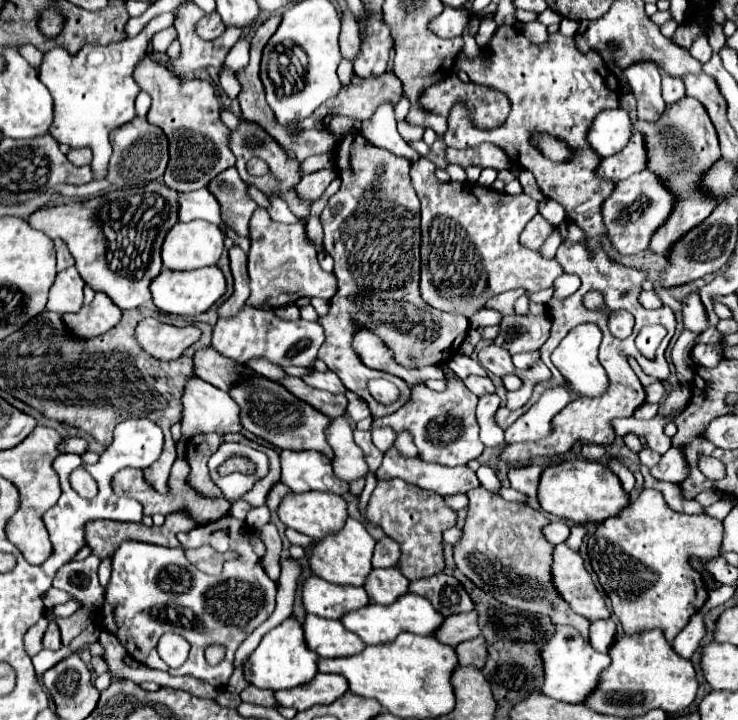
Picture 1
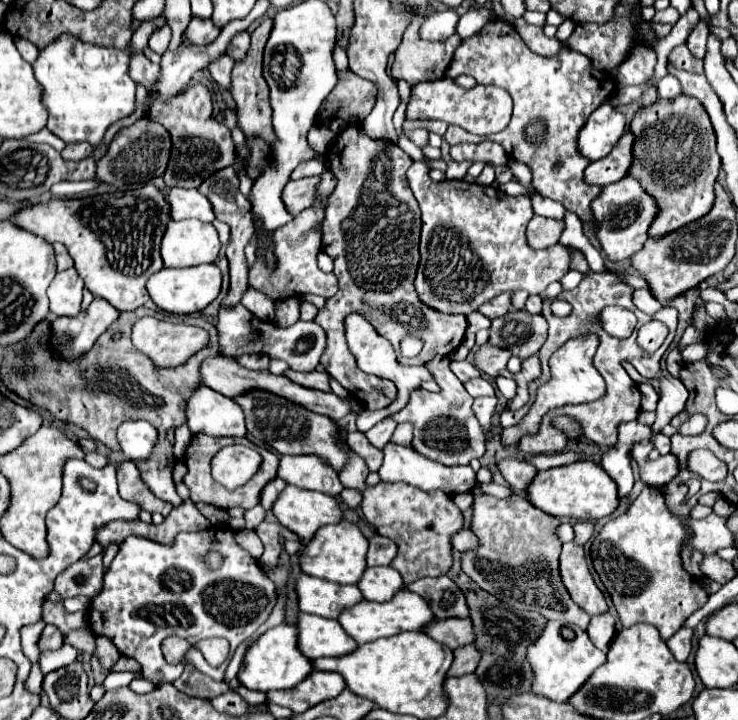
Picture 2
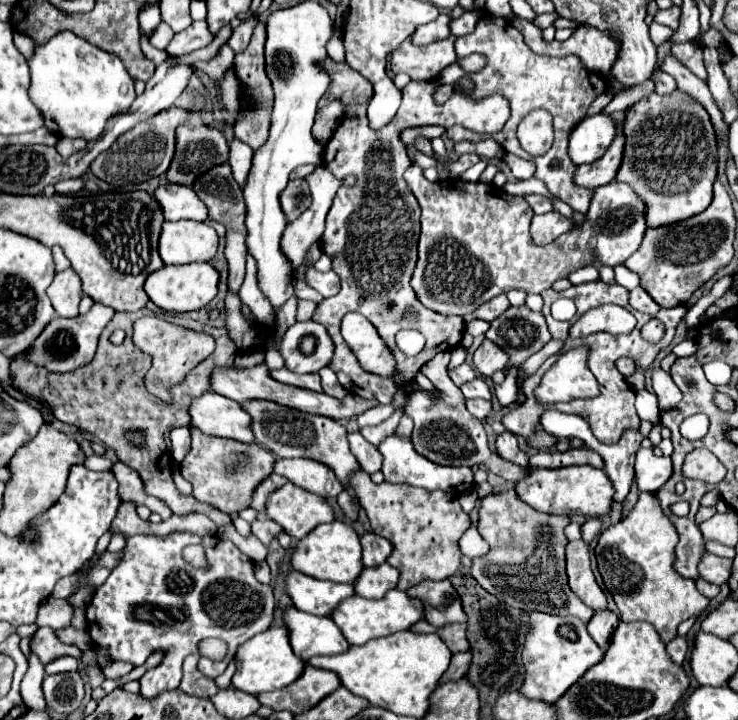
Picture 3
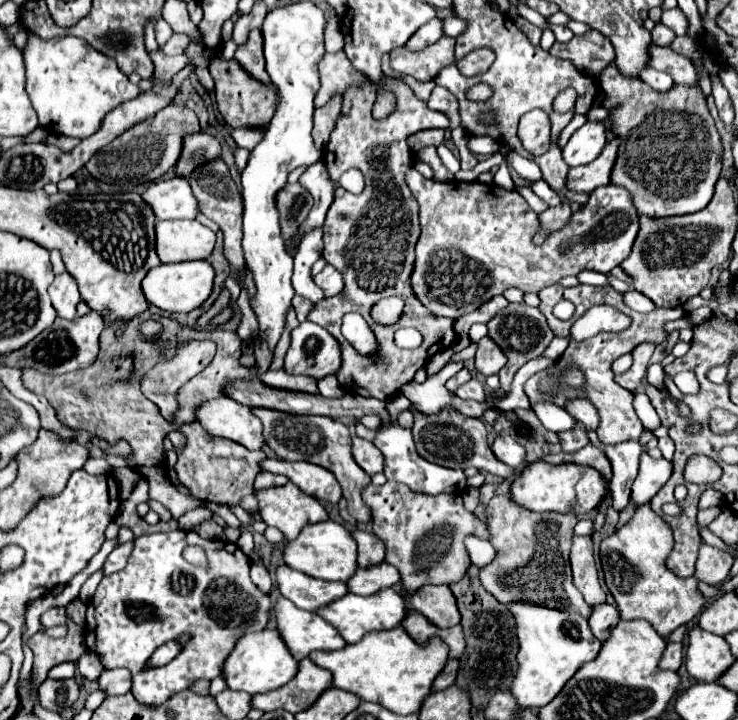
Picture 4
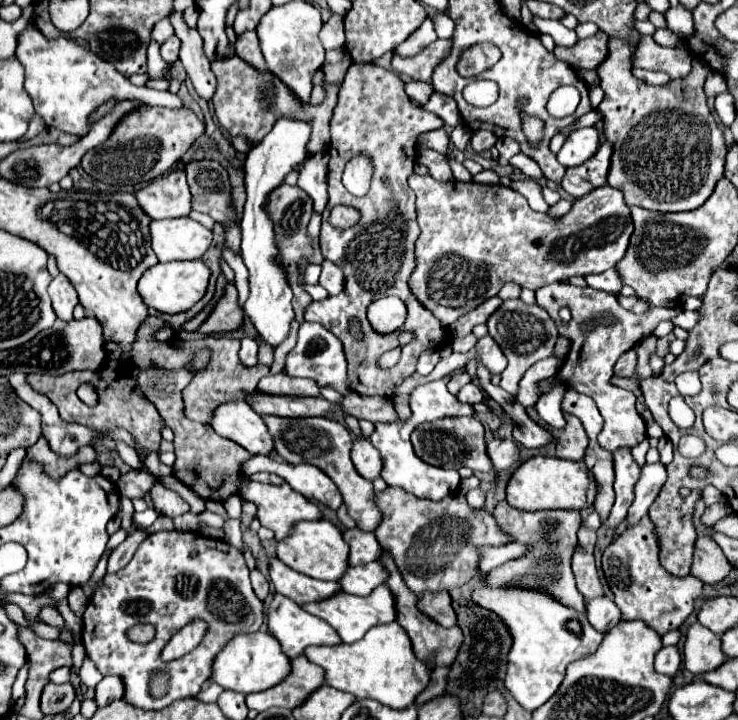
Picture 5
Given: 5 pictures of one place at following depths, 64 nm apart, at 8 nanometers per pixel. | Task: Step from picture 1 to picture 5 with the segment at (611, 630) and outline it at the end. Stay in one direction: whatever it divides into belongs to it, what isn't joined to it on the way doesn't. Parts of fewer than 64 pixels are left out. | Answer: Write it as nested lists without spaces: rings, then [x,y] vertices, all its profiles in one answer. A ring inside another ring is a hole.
[[[606,596],[588,602],[586,614],[588,614],[588,620],[594,626],[594,630],[598,630],[600,634],[606,634],[610,628],[614,628],[620,622],[618,606],[612,600],[608,600]]]

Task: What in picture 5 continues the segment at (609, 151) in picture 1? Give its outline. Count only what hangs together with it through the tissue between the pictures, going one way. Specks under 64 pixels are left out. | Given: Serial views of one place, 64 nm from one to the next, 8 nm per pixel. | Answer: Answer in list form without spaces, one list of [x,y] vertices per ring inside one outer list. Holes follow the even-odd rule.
[[[590,126],[590,128],[578,128],[574,130],[562,150],[558,152],[558,162],[562,166],[580,166],[588,158],[592,158],[600,148],[600,132]]]

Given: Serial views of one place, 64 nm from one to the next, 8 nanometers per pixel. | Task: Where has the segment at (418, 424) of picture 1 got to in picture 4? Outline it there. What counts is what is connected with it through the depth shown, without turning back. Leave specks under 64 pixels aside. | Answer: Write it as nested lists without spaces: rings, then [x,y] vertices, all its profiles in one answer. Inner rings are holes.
[[[448,348],[448,350],[440,350],[440,352],[426,364],[426,374],[428,374],[428,376],[436,376],[436,374],[450,362],[452,354],[454,354],[452,348]],[[410,406],[412,414],[414,414],[414,426],[412,426],[412,434],[414,434],[414,444],[416,450],[422,458],[426,458],[432,464],[440,464],[446,468],[478,468],[484,472],[490,472],[494,476],[500,478],[510,478],[516,474],[516,468],[500,462],[488,440],[486,440],[486,426],[480,418],[470,418],[464,416],[462,412],[458,412],[452,406],[442,408],[438,414],[420,414],[420,410],[416,410],[414,406]]]

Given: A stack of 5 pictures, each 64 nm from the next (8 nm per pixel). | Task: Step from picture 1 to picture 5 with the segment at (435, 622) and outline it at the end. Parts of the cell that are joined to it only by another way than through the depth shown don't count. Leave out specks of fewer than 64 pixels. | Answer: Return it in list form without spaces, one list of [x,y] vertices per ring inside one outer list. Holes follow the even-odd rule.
[[[378,586],[372,594],[368,594],[364,598],[340,592],[340,594],[336,594],[336,598],[308,604],[308,606],[304,606],[304,610],[326,620],[340,634],[342,642],[346,642],[346,644],[360,640],[376,624],[388,624],[388,622],[396,620],[396,600],[394,600],[394,594],[390,592],[388,586]]]

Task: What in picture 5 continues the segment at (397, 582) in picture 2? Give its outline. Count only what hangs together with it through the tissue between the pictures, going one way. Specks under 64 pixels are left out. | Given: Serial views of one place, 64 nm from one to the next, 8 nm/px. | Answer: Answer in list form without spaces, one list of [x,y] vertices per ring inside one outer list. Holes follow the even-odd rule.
[[[372,562],[368,566],[352,566],[348,574],[344,574],[344,580],[340,580],[342,590],[356,594],[356,596],[368,596],[376,586],[386,584],[388,570],[382,562]]]

